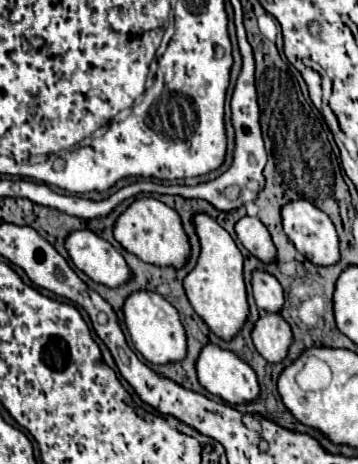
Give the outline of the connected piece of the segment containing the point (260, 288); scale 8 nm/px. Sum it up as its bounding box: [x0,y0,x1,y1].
[252,269,284,313]

